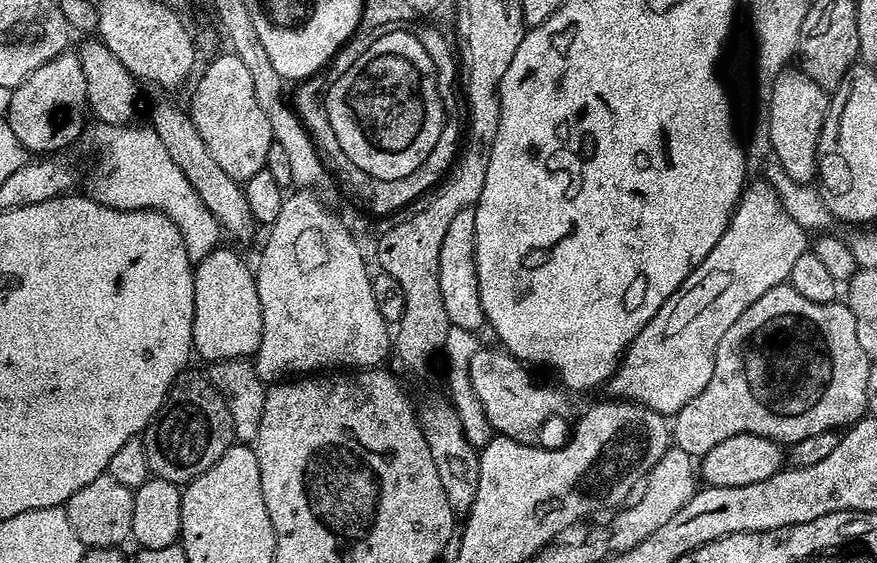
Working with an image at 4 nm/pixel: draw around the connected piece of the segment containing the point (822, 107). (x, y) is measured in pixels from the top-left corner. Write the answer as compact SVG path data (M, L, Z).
M785 70L778 74L766 102L771 155L794 182L811 185L817 179L820 135L828 117L830 96L825 88L818 86L818 82L814 82L814 78L810 78L803 70L792 71Z

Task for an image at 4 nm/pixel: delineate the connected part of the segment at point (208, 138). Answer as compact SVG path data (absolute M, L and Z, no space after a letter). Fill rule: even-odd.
M233 51L225 52L225 56L214 57L204 73L195 77L190 115L194 126L198 126L198 134L202 134L202 142L206 142L206 150L210 150L210 158L215 158L230 178L243 182L265 167L266 154L270 154L274 141L269 119L254 96L253 79L245 63Z

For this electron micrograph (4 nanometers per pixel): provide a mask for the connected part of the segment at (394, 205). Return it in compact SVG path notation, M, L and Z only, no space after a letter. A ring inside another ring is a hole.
M452 118L445 119L444 125L442 126L442 134L438 138L434 150L430 150L426 162L422 162L422 166L418 166L418 170L414 170L414 174L410 174L406 178L398 178L397 180L379 180L370 174L366 174L366 170L358 170L358 166L354 166L354 162L350 162L350 158L346 158L346 150L342 150L342 146L336 148L336 144L320 144L319 154L334 184L336 180L337 186L340 187L354 203L361 204L361 206L369 212L369 217L375 218L377 216L388 216L392 212L407 209L409 207L407 204L410 203L411 200L418 199L423 192L429 191L428 193L431 193L433 189L445 179L449 169L453 167L461 144L461 121L459 124L458 121L452 120Z

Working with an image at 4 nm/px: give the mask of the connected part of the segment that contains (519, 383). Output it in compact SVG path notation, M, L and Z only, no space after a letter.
M477 347L474 358L470 358L470 386L492 426L493 433L509 436L511 440L531 441L532 435L547 420L563 414L565 393L559 387L556 389L548 384L539 384L521 361L509 352L496 348Z

